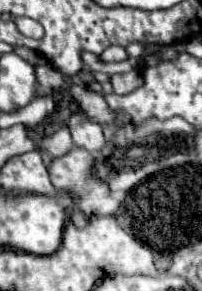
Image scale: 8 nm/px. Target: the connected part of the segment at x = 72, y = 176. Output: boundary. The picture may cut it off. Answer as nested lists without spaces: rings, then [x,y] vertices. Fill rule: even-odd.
[[[73,147],[63,157],[53,157],[51,163],[47,165],[47,171],[49,171],[51,183],[57,189],[61,189],[61,191],[71,193],[75,203],[77,203],[77,207],[81,207],[81,211],[87,217],[93,217],[93,215],[113,215],[119,209],[119,203],[117,203],[117,199],[111,197],[107,185],[91,175],[91,167],[93,167],[93,157],[85,149]]]

